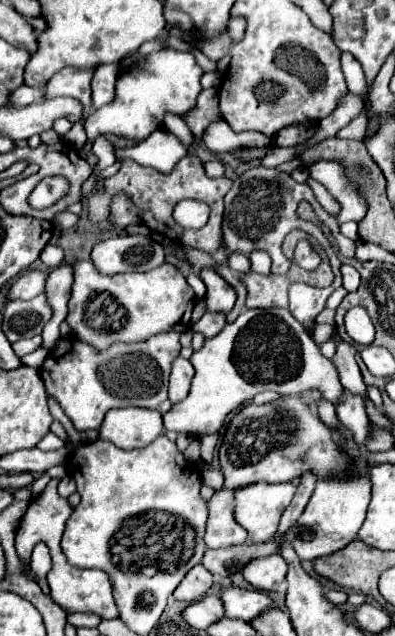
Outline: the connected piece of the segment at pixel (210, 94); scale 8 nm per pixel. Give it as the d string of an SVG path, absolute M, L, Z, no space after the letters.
M215 88L203 89L197 99L197 105L191 113L187 113L183 117L183 121L189 125L189 129L193 131L193 135L197 139L203 139L205 129L215 123L221 121L221 113L219 113L219 95Z

